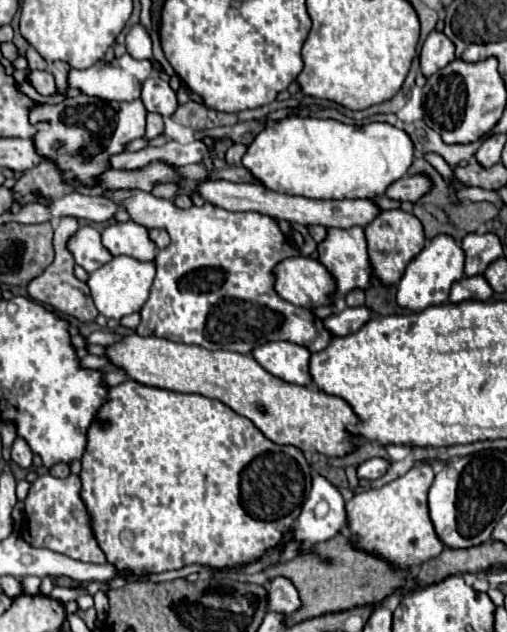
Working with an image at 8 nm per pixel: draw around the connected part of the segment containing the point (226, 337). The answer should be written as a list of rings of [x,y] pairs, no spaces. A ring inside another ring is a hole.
[[[107,191],[105,197],[123,205],[131,219],[145,227],[163,227],[171,235],[171,245],[157,251],[157,273],[153,279],[151,295],[147,303],[141,307],[141,323],[137,333],[143,337],[161,337],[175,343],[199,345],[203,349],[225,349],[237,353],[251,353],[257,345],[269,341],[291,341],[315,351],[323,351],[327,343],[331,343],[333,335],[323,331],[323,319],[315,317],[309,309],[291,305],[283,301],[273,289],[273,273],[275,263],[285,257],[299,255],[299,249],[287,241],[287,237],[277,227],[275,219],[255,211],[233,213],[213,203],[205,203],[203,207],[179,209],[173,201],[157,199],[145,191]]]

